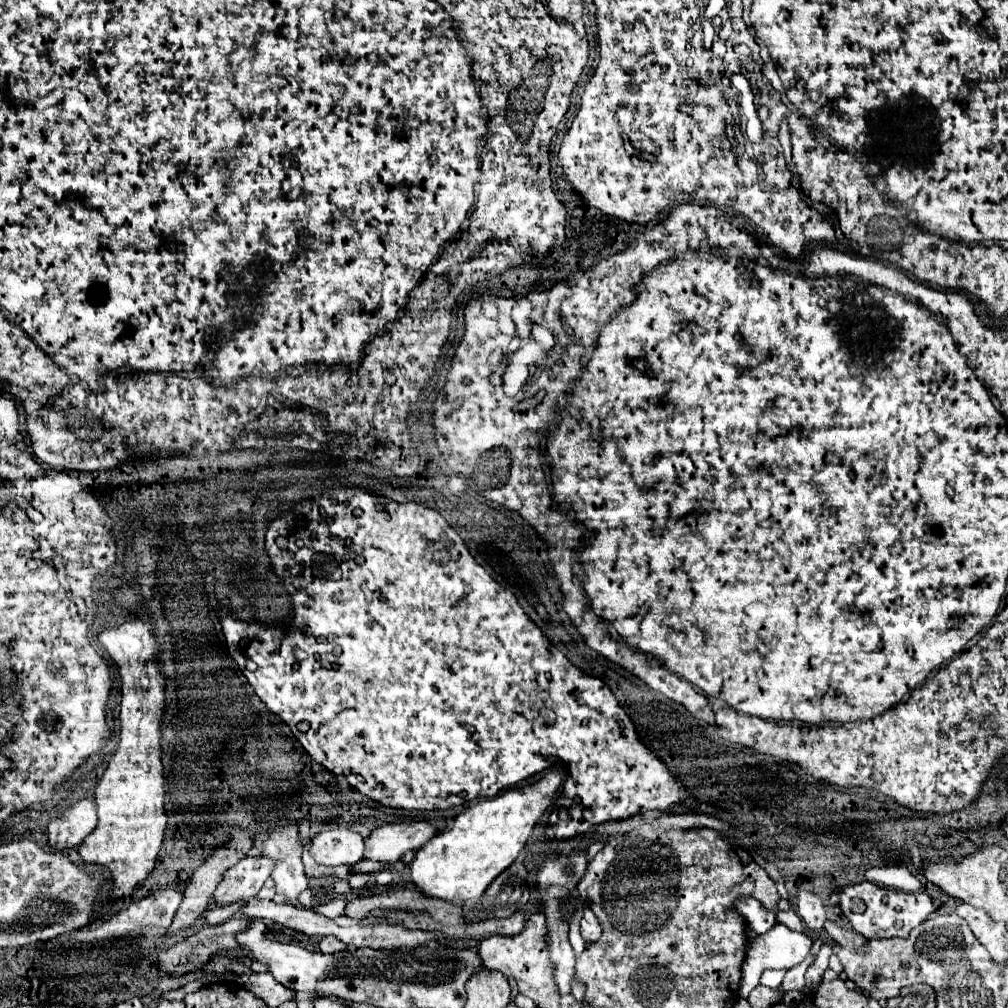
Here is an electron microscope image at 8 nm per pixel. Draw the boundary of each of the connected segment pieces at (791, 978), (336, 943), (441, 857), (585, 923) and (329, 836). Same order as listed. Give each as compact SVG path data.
M809 954L801 964L797 964L795 968L791 968L789 974L785 976L785 980L781 982L781 988L785 992L789 992L789 990L803 990L805 988L805 972L813 964L813 960L815 960L813 954Z
M323 936L319 942L319 950L325 954L333 954L333 952L341 952L343 948L347 948L347 944L343 944L337 936Z
M549 770L541 780L523 786L521 790L507 790L495 798L485 798L467 808L455 818L451 830L433 836L417 850L411 862L411 878L429 896L445 900L477 900L487 886L517 860L521 848L531 836L535 824L557 798L561 774Z
M589 908L583 910L583 918L581 918L581 934L583 934L585 940L591 940L591 942L597 942L597 940L601 938L601 926L599 926L595 914L593 914Z
M333 824L329 830L317 834L311 842L311 852L317 864L323 866L353 866L363 856L363 836L351 832L345 824Z

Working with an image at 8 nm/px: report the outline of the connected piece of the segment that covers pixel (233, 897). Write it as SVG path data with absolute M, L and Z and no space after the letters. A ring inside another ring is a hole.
M243 858L231 866L213 894L213 902L231 904L241 898L259 894L263 882L269 878L273 864L267 858Z

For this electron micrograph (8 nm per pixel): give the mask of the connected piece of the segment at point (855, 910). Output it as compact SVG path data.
M861 882L851 884L839 890L841 894L841 912L851 920L851 926L855 932L859 932L865 938L893 938L893 936L909 936L909 932L919 926L923 920L927 920L933 912L939 908L929 898L927 892L901 892L893 888L883 888L873 882Z

